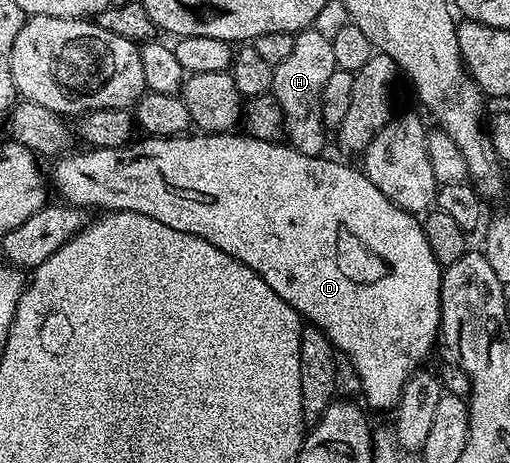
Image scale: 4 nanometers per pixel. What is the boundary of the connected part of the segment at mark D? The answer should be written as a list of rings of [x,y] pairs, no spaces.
[[[190,132],[178,135],[177,138],[159,138],[157,136],[146,136],[139,140],[131,140],[124,146],[108,147],[95,146],[93,148],[82,148],[79,154],[70,154],[66,152],[57,159],[58,162],[54,166],[54,186],[58,189],[58,194],[63,203],[76,206],[79,208],[91,208],[90,206],[99,206],[102,212],[117,212],[120,210],[127,210],[128,212],[136,212],[144,216],[152,216],[152,220],[160,220],[160,224],[168,224],[168,228],[176,228],[176,232],[188,232],[192,236],[200,236],[204,240],[208,240],[208,244],[216,244],[216,248],[220,248],[220,252],[228,252],[228,256],[232,256],[236,260],[240,260],[248,268],[252,268],[252,272],[256,272],[256,276],[260,276],[264,280],[264,284],[268,284],[268,288],[272,288],[272,292],[276,292],[276,296],[282,299],[293,308],[296,313],[301,314],[303,319],[309,325],[318,326],[328,336],[328,340],[333,344],[335,351],[339,355],[344,356],[348,361],[354,365],[354,370],[358,373],[358,382],[362,385],[362,394],[366,397],[365,405],[371,406],[374,410],[386,410],[397,407],[398,397],[402,395],[402,389],[410,375],[415,373],[423,365],[422,362],[430,354],[430,349],[434,346],[434,341],[437,343],[440,338],[440,319],[442,316],[442,271],[443,267],[436,260],[436,256],[432,256],[432,248],[428,248],[428,236],[426,235],[426,227],[415,215],[411,214],[409,210],[400,208],[396,204],[392,204],[392,200],[388,200],[388,196],[384,196],[384,192],[380,192],[380,188],[376,188],[376,184],[372,184],[372,180],[368,180],[368,176],[361,169],[355,168],[353,170],[350,166],[345,166],[342,162],[329,162],[326,156],[319,156],[317,158],[309,158],[306,154],[296,152],[293,146],[283,144],[281,141],[269,142],[268,140],[256,140],[250,137],[245,132],[227,132],[225,134],[207,134],[205,132]]]

